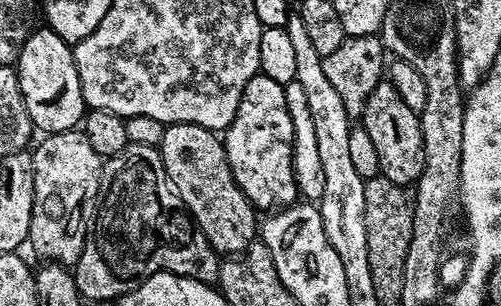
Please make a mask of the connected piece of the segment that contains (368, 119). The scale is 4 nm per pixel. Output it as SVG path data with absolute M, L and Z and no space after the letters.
M382 81L370 93L370 101L366 101L366 109L362 116L364 131L372 142L372 151L380 162L379 174L386 176L394 185L407 188L415 184L424 168L424 146L422 145L422 125L420 116L406 101L402 101L398 89L387 81Z

